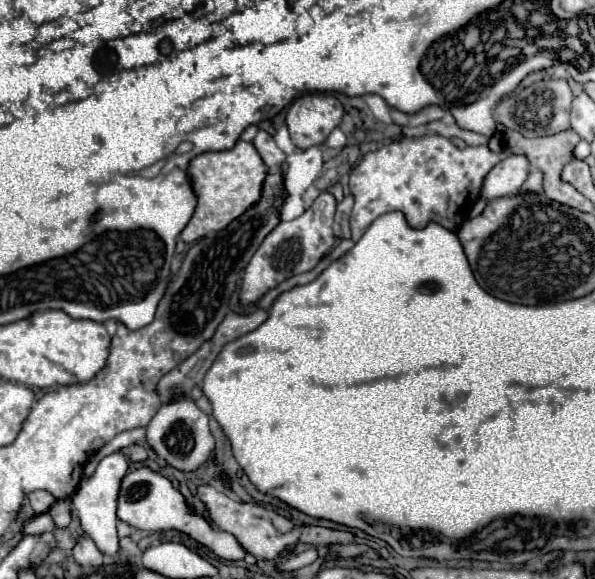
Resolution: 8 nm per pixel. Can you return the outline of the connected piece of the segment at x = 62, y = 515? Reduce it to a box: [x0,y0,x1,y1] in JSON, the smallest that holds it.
[50,500,72,526]

